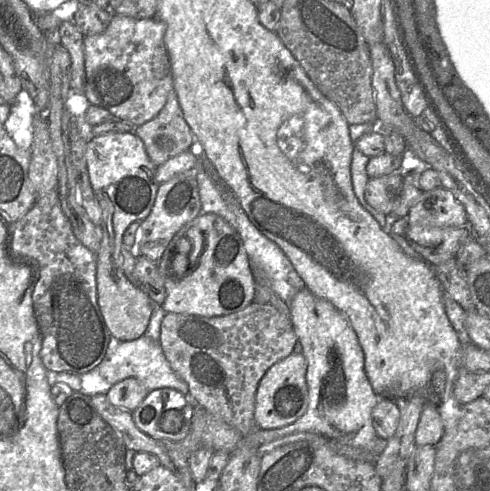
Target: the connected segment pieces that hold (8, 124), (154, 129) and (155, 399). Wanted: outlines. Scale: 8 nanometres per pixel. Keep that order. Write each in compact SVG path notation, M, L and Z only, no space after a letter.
M21 90L11 104L10 113L3 126L21 150L31 152L33 144L33 119L36 106L27 91Z
M174 87L161 111L137 127L135 134L143 141L147 155L156 166L187 151L196 140L184 119Z
M171 388L148 393L132 412L135 425L158 440L181 442L189 433L195 402Z

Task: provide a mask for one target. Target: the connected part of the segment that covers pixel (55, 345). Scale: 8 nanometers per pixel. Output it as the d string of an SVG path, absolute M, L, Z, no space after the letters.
M58 191L38 197L33 207L12 226L12 251L38 264L39 277L32 292L34 314L42 337L40 357L48 371L84 375L102 362L111 334L101 314L97 298L97 255L74 235L64 214Z

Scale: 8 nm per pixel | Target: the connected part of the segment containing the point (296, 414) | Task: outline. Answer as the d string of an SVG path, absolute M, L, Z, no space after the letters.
M294 352L268 369L256 391L254 419L259 429L286 427L305 413L308 406L306 370L307 363L304 355Z

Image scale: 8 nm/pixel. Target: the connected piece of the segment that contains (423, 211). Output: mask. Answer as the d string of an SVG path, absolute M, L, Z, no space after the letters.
M443 187L423 191L410 208L408 225L444 228L468 226L468 217L461 203Z

